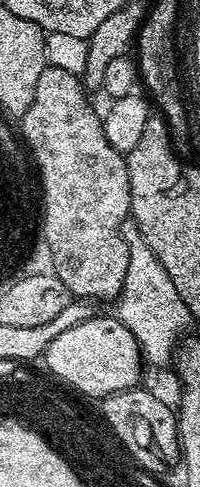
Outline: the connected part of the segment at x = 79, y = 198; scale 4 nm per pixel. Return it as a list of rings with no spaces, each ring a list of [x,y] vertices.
[[[45,65],[42,76],[38,76],[38,88],[34,88],[34,104],[30,104],[30,108],[24,113],[22,125],[24,125],[24,138],[28,141],[28,146],[32,149],[33,165],[39,170],[42,176],[42,188],[45,191],[46,200],[48,200],[48,224],[46,224],[46,232],[48,232],[48,240],[52,244],[52,252],[54,252],[54,262],[56,268],[60,272],[60,280],[65,284],[71,297],[78,300],[112,300],[115,301],[124,286],[126,269],[129,264],[129,246],[128,242],[122,240],[121,224],[127,219],[131,211],[132,197],[130,196],[129,170],[125,155],[111,148],[104,135],[104,124],[101,115],[96,114],[94,107],[88,103],[89,91],[86,89],[83,81],[77,75],[66,72],[66,68],[58,68],[57,66]]]

